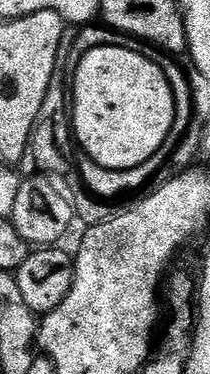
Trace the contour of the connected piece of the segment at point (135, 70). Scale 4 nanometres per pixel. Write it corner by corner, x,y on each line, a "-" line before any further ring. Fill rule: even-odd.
124,44
93,47
92,50
82,56
81,63
76,66
71,74
71,130
75,135
75,142
78,142
86,150
84,153
88,158
95,160
100,166
108,170
130,170
136,166
141,166
147,160
151,160
151,156
159,153
161,145
167,142
169,134
174,133
176,107
173,89
163,72
163,68
159,64
155,64
148,53
140,54
137,50
128,50

